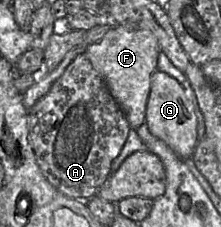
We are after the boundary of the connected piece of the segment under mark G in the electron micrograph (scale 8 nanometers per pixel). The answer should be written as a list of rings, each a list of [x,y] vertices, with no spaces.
[[[155,71],[151,77],[146,124],[150,133],[166,143],[181,159],[192,157],[199,142],[194,105],[181,84],[165,72]]]

